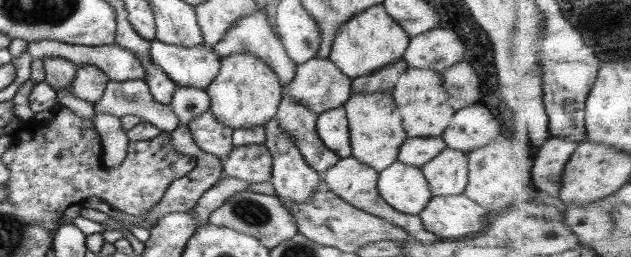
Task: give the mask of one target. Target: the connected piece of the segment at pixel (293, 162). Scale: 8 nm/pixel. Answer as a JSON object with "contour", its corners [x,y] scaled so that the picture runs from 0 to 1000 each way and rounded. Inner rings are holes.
{"contour":[[[436,455],[422,475],[417,498],[420,502],[417,560],[425,576],[431,607],[431,689],[425,704],[423,735],[442,770],[453,770],[460,782],[469,782],[469,790],[488,782],[510,689],[485,634],[469,560]]]}

